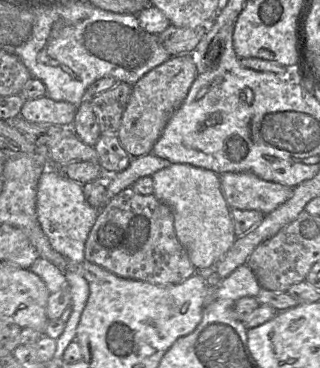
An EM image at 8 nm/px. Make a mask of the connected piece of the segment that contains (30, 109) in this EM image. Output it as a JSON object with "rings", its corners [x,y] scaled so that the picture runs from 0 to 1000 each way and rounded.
{"rings":[[[144,261],[75,277],[63,313],[103,334],[222,342],[241,288],[206,274],[172,274]]]}

